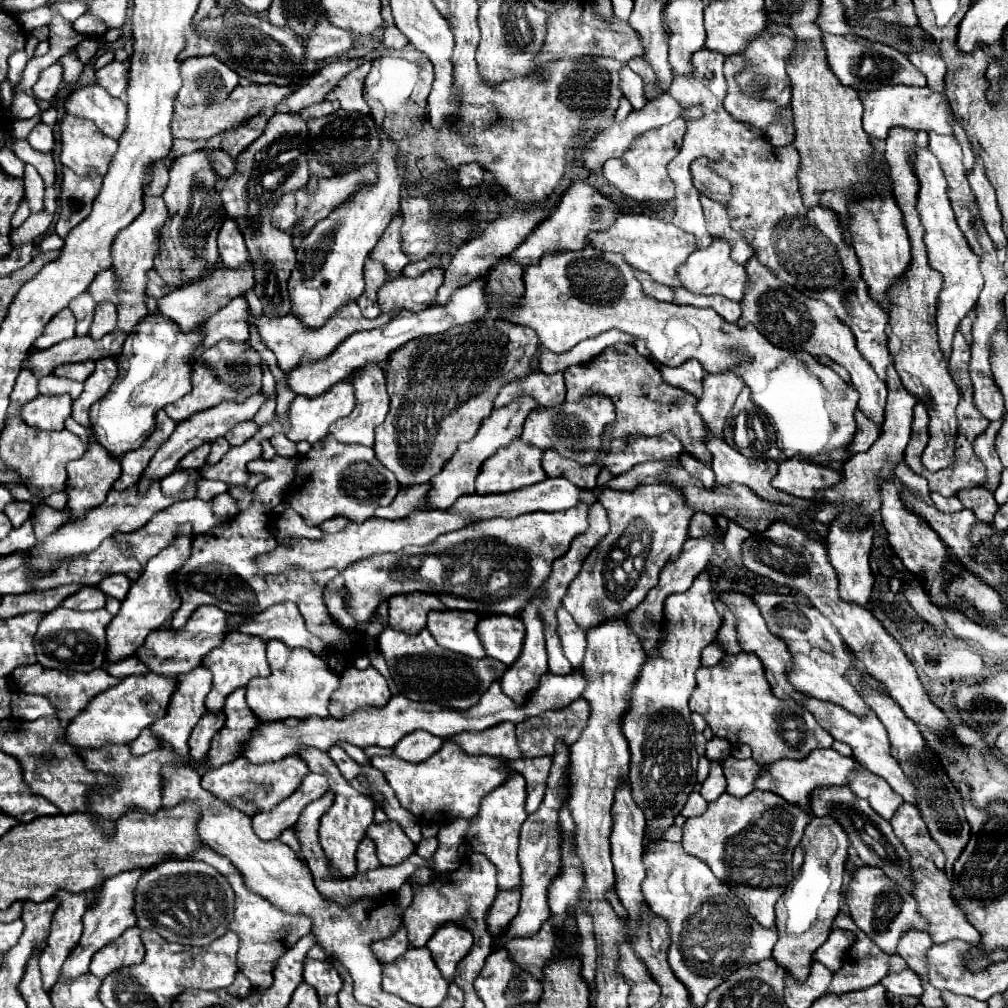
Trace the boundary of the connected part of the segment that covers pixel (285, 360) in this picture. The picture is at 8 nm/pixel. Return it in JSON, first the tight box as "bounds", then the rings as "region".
{"bounds":[248,301,398,373],"region":[[[352,301],[346,307],[338,309],[322,327],[316,327],[316,329],[310,329],[308,325],[304,325],[304,321],[300,321],[300,317],[296,317],[296,315],[286,315],[286,317],[260,315],[258,319],[250,317],[248,321],[256,321],[258,323],[258,331],[260,331],[262,341],[268,345],[270,351],[274,351],[280,369],[284,369],[288,373],[290,369],[296,369],[296,365],[300,365],[302,357],[308,357],[308,361],[320,361],[320,359],[328,357],[348,335],[352,335],[356,331],[376,329],[380,325],[386,325],[396,315],[398,313],[382,313],[376,319],[366,319],[366,317],[362,317],[360,307],[356,305],[356,301]]]}

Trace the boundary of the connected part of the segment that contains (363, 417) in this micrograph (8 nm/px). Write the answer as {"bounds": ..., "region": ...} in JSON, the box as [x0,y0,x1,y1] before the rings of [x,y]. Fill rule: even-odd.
{"bounds":[328,365,390,445],"region":[[[368,365],[364,369],[358,371],[358,377],[354,379],[354,389],[356,389],[356,407],[354,411],[344,417],[344,421],[336,421],[336,425],[332,425],[332,429],[328,429],[328,433],[344,443],[344,445],[374,445],[374,429],[386,419],[388,413],[388,403],[390,397],[386,393],[386,375],[382,371],[380,365]]]}

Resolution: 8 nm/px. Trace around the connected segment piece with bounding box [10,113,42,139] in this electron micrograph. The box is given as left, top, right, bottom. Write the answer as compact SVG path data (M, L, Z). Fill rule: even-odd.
M38 113L36 117L32 117L32 119L28 119L28 121L14 121L14 123L12 123L12 129L10 129L12 137L16 137L16 139L26 139L28 133L32 131L32 127L36 127L36 125L40 123L40 115L42 115L42 113Z

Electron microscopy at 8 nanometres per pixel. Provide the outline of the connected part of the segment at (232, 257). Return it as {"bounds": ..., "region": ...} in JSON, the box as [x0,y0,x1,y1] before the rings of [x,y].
{"bounds":[218,219,249,269],"region":[[[226,219],[224,225],[220,227],[218,249],[220,249],[222,263],[230,269],[236,269],[244,261],[249,261],[249,253],[246,243],[244,243],[244,237],[242,237],[242,231],[234,219]]]}

